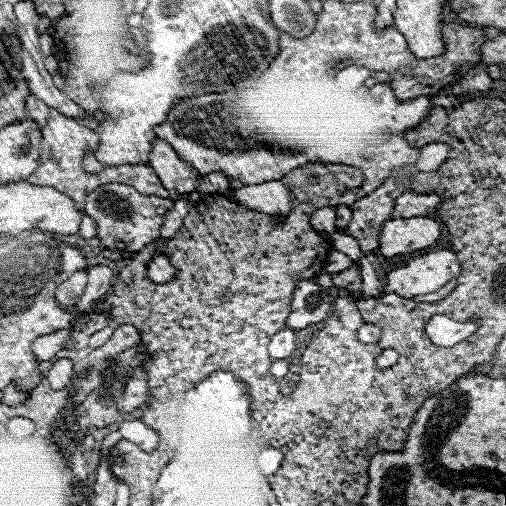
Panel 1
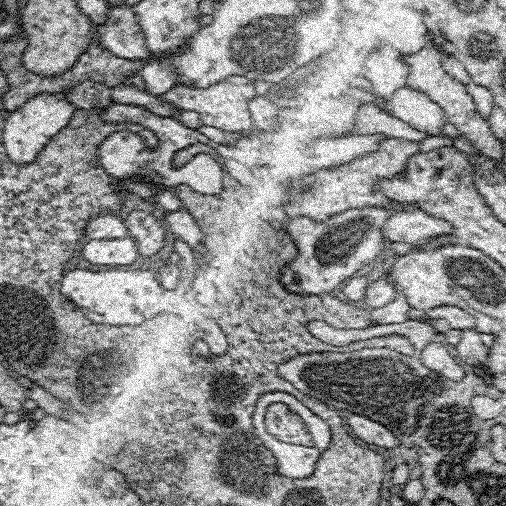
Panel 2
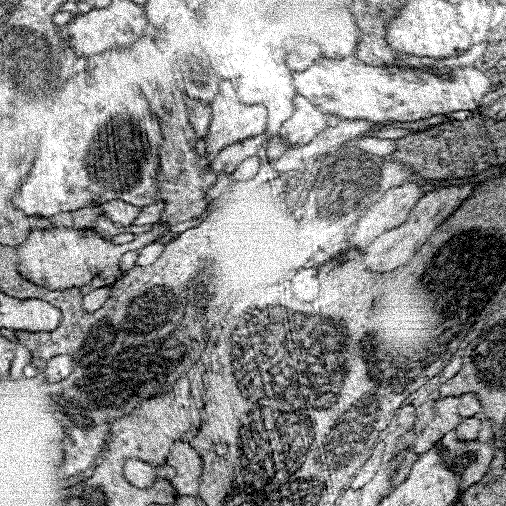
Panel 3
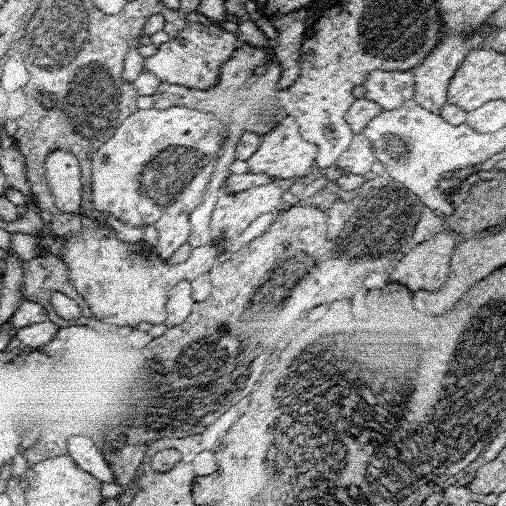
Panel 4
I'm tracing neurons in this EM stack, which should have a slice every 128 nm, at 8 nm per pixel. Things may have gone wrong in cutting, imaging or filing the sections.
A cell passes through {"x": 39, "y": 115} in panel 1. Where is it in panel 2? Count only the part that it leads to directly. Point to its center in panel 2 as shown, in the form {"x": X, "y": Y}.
{"x": 441, "y": 182}

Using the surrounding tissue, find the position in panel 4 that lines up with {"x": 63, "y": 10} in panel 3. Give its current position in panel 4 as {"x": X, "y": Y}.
{"x": 125, "y": 40}

